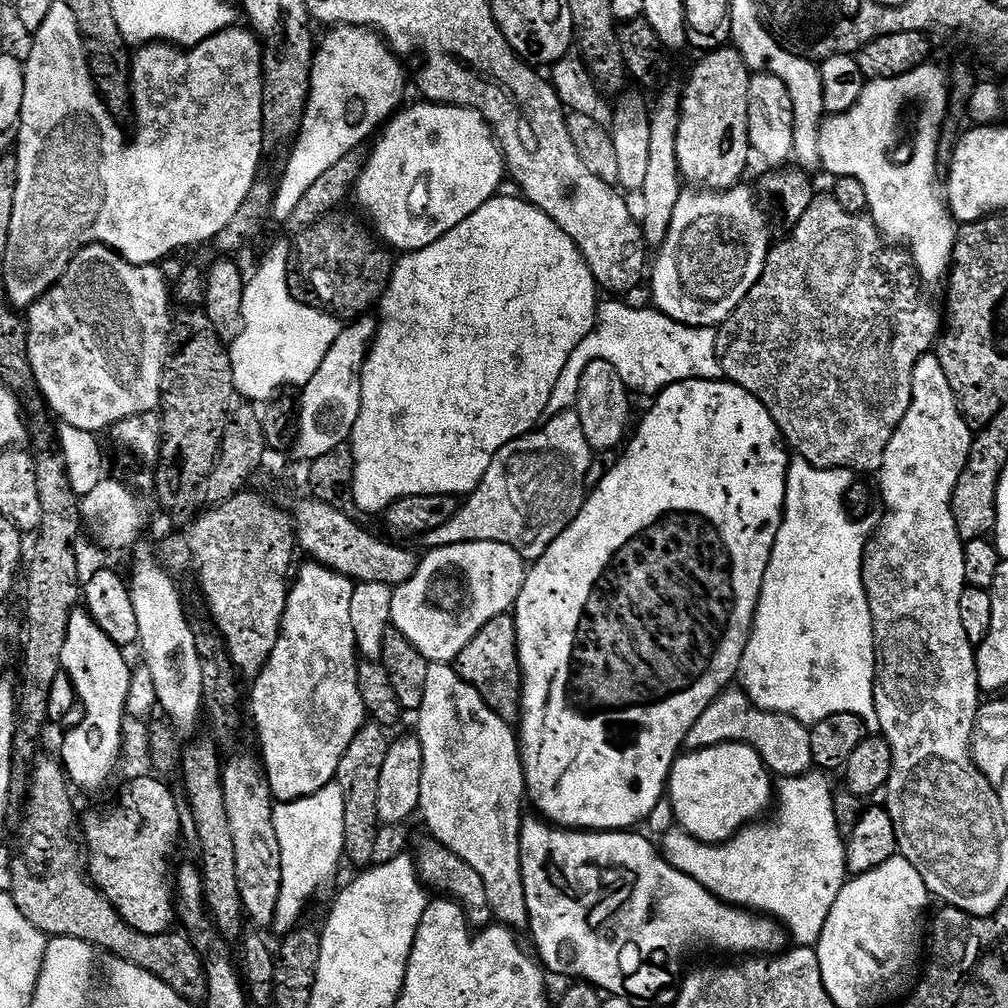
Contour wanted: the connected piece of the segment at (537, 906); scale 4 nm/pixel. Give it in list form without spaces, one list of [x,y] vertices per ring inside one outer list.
[[[525,819],[520,825],[520,861],[522,862],[522,886],[526,890],[526,910],[528,911],[528,928],[532,932],[532,940],[536,943],[535,955],[539,963],[549,973],[556,976],[569,976],[572,982],[583,982],[608,996],[623,996],[633,1002],[639,1000],[656,1000],[667,988],[675,989],[682,973],[684,963],[691,952],[737,952],[737,957],[748,958],[753,954],[779,954],[785,951],[790,937],[779,920],[757,914],[746,908],[736,908],[726,904],[714,894],[710,894],[694,878],[682,874],[682,870],[674,870],[670,862],[665,860],[661,849],[656,848],[644,836],[639,836],[636,830],[621,830],[618,832],[593,832],[591,830],[569,830],[553,826],[543,819]]]

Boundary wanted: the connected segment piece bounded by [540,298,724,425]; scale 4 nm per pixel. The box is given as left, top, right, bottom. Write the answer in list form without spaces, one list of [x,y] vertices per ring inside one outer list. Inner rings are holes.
[[[608,298],[597,305],[596,323],[591,332],[574,348],[562,375],[554,386],[550,401],[542,412],[540,424],[550,422],[576,404],[581,376],[594,361],[607,361],[618,370],[623,384],[633,393],[656,396],[670,385],[684,380],[717,380],[724,376],[716,354],[716,333],[713,328],[688,327],[674,322],[655,307],[636,308],[616,298]]]

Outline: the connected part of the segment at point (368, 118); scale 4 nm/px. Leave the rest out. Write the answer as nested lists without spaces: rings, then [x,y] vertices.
[[[336,26],[331,29],[332,48],[315,53],[312,89],[306,119],[300,123],[298,142],[291,145],[288,165],[275,185],[271,219],[291,221],[294,208],[311,185],[334,163],[359,149],[372,131],[379,129],[401,107],[404,68],[387,43],[371,28]]]

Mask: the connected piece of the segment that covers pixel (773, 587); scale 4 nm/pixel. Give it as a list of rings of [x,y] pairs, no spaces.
[[[796,458],[788,465],[788,481],[786,482],[786,498],[784,499],[784,521],[778,530],[778,538],[774,542],[774,550],[770,554],[770,562],[766,566],[766,574],[762,578],[762,590],[760,591],[760,601],[756,607],[756,617],[752,623],[752,633],[748,639],[746,650],[742,654],[742,662],[740,663],[740,671],[738,673],[739,687],[744,691],[752,703],[758,705],[759,708],[765,708],[767,712],[781,712],[787,716],[793,716],[798,722],[806,725],[814,725],[822,722],[826,718],[830,718],[834,714],[854,714],[858,718],[862,718],[865,725],[876,726],[878,725],[878,714],[876,713],[876,703],[874,702],[874,686],[876,685],[876,643],[874,642],[874,626],[872,625],[872,611],[870,610],[870,602],[866,598],[866,590],[862,582],[862,566],[864,565],[864,547],[868,545],[869,533],[864,532],[863,523],[857,522],[853,517],[848,515],[848,505],[844,503],[846,494],[850,490],[850,486],[854,482],[854,473],[848,468],[815,468],[810,466],[810,462]]]

